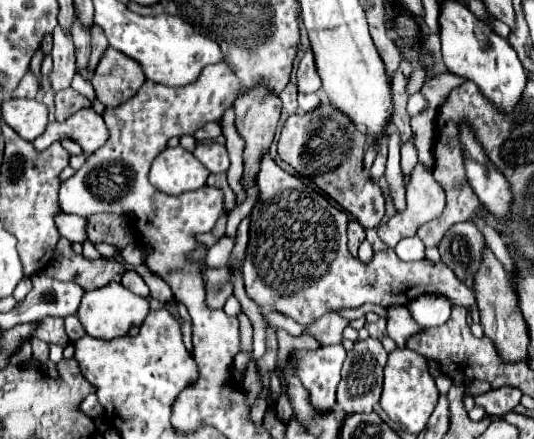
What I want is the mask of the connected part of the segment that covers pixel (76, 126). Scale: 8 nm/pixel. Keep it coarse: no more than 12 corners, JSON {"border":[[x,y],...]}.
{"border":[[91,107],[63,123],[49,123],[32,143],[47,149],[73,139],[91,155],[105,145],[109,131]]}

